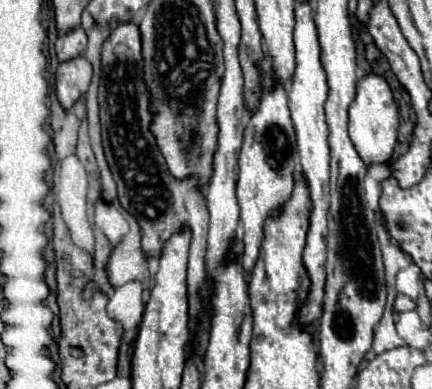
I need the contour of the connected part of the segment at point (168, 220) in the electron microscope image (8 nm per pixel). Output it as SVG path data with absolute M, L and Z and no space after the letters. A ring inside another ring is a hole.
M119 22L103 44L101 54L101 84L99 84L99 108L101 108L101 130L103 148L113 178L117 182L121 206L139 222L143 232L143 250L147 256L161 256L165 240L181 230L189 228L193 232L189 250L189 314L193 320L199 318L201 298L199 288L203 286L205 272L205 248L207 248L207 228L209 210L205 204L203 190L195 176L177 180L157 148L149 124L153 122L153 112L149 108L149 88L145 88L143 60L141 60L141 32L135 22Z

